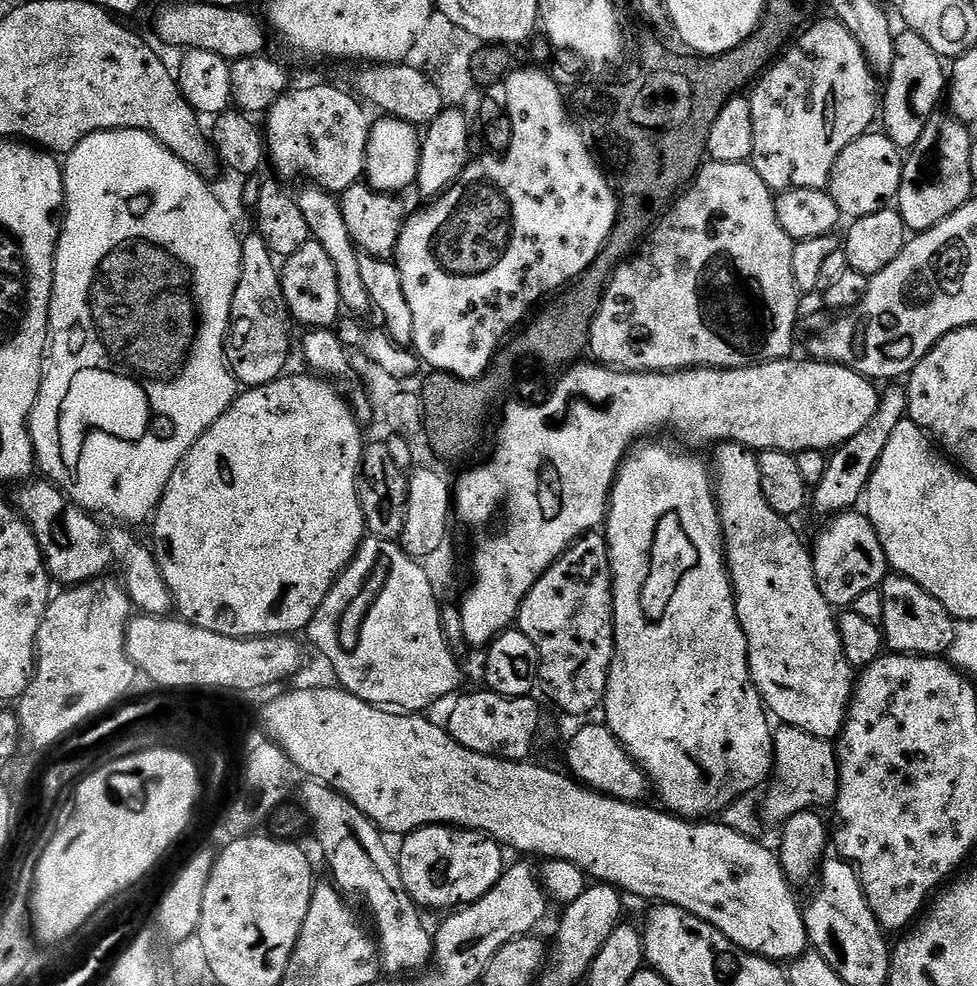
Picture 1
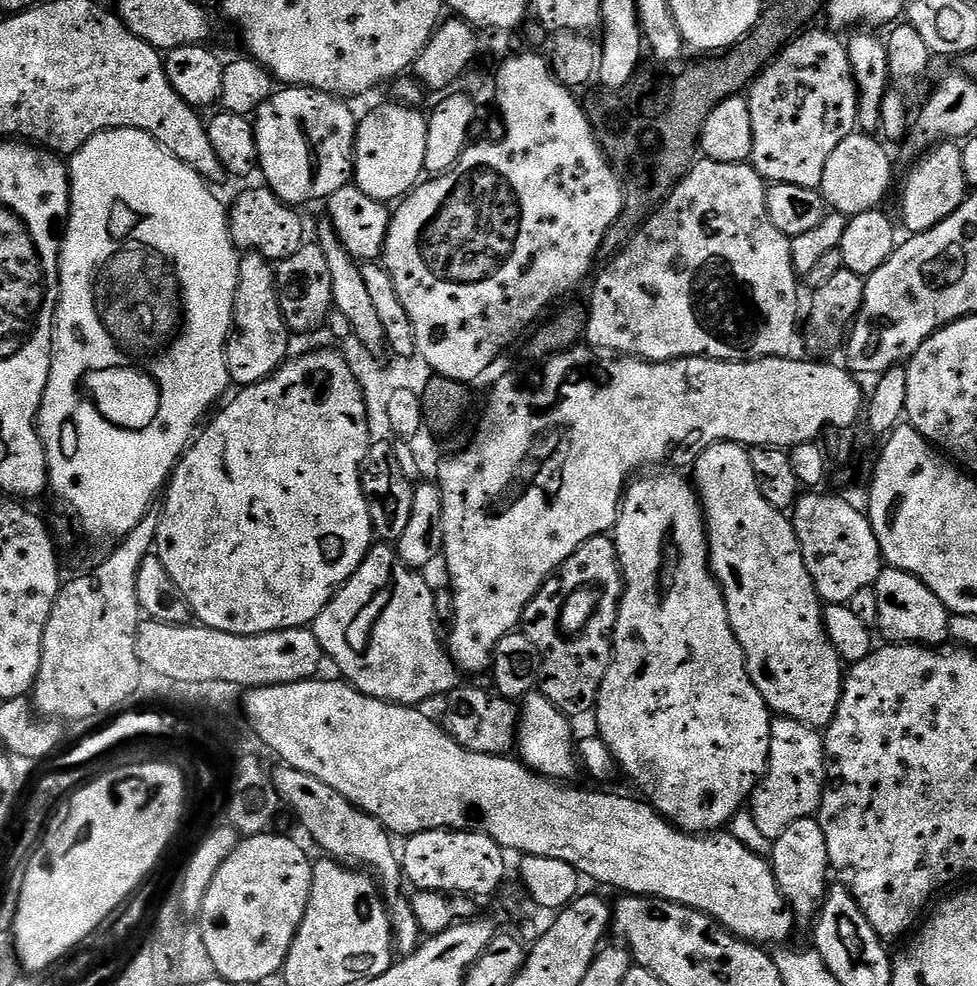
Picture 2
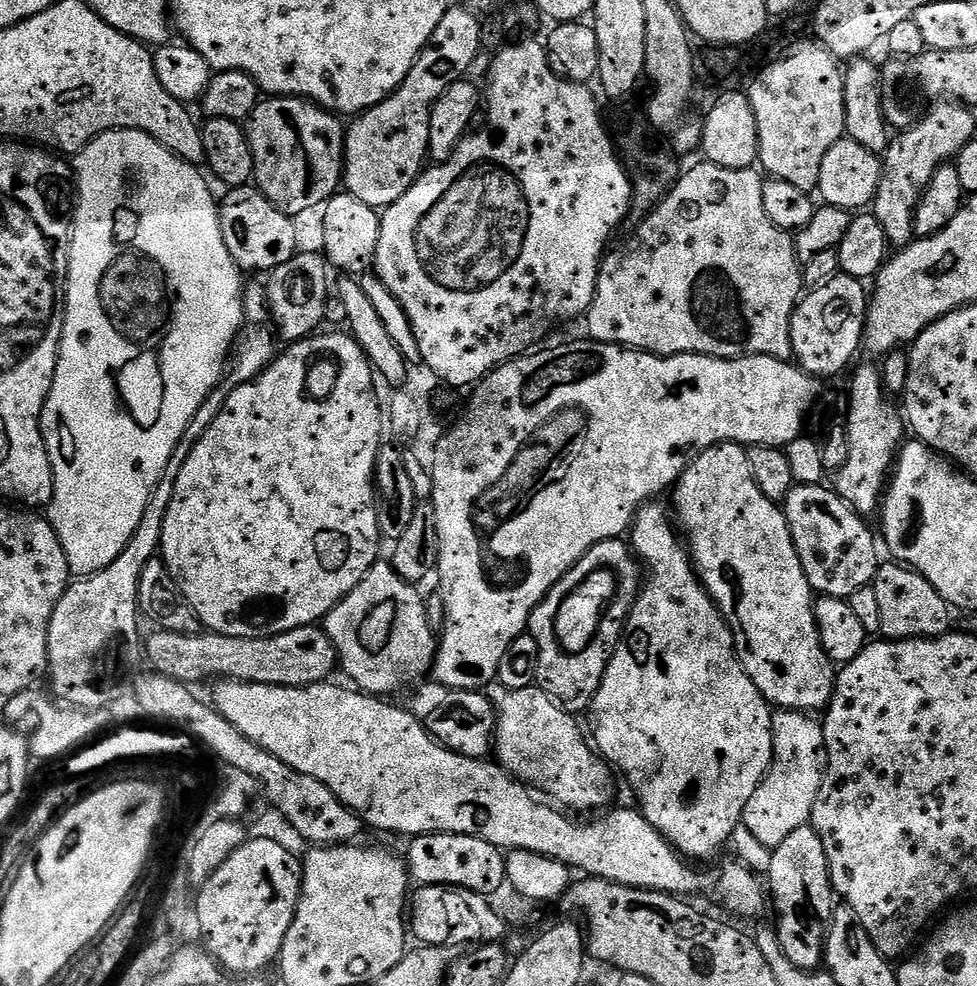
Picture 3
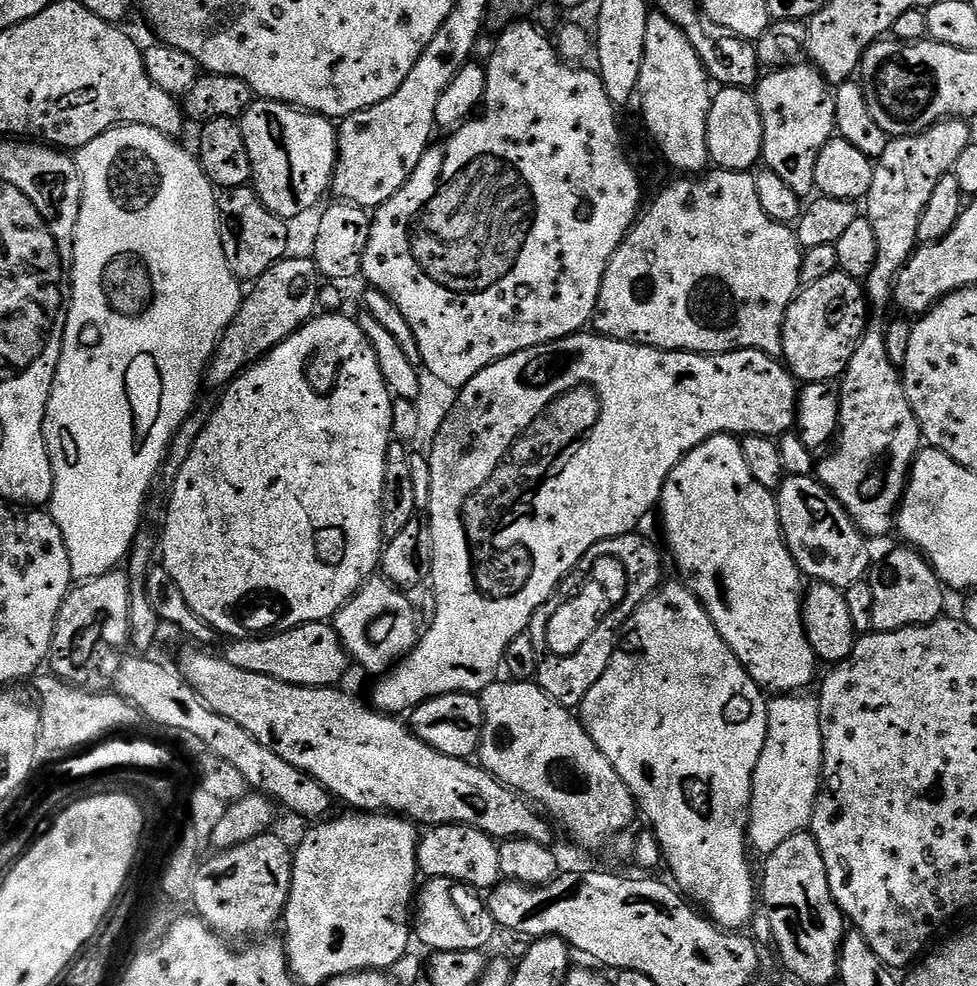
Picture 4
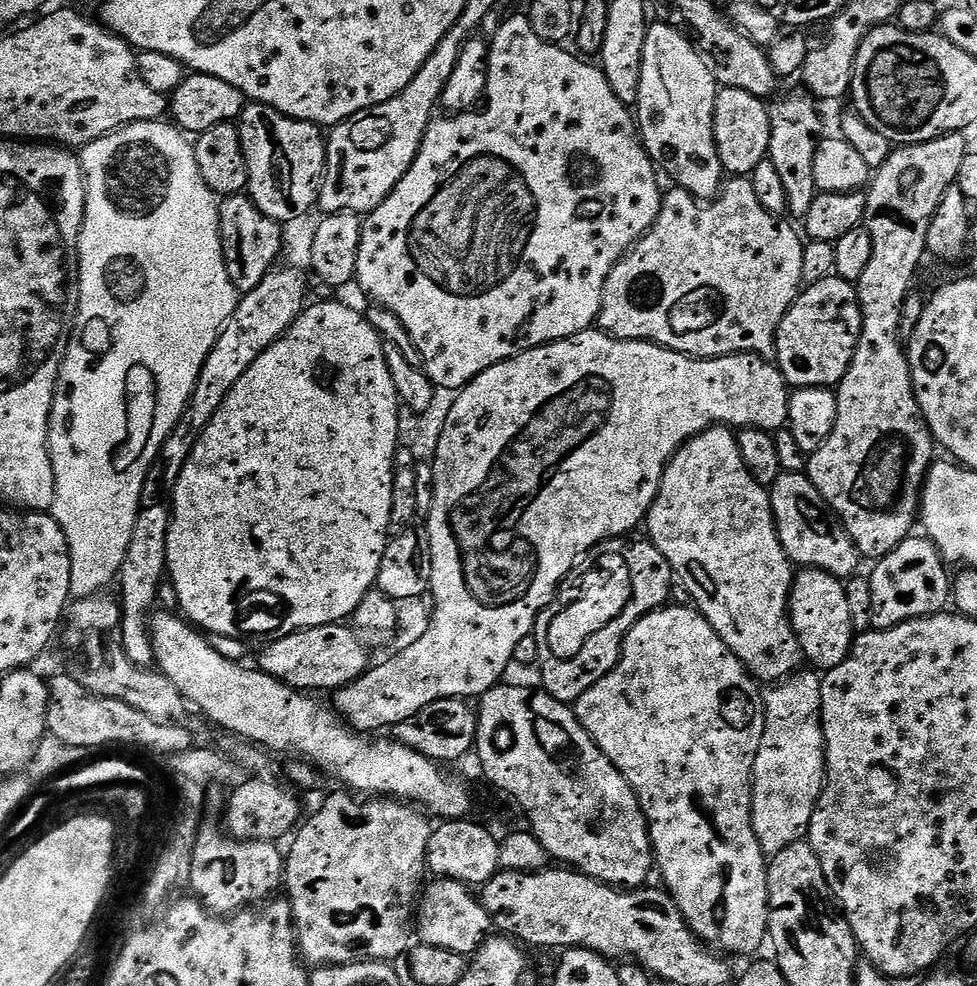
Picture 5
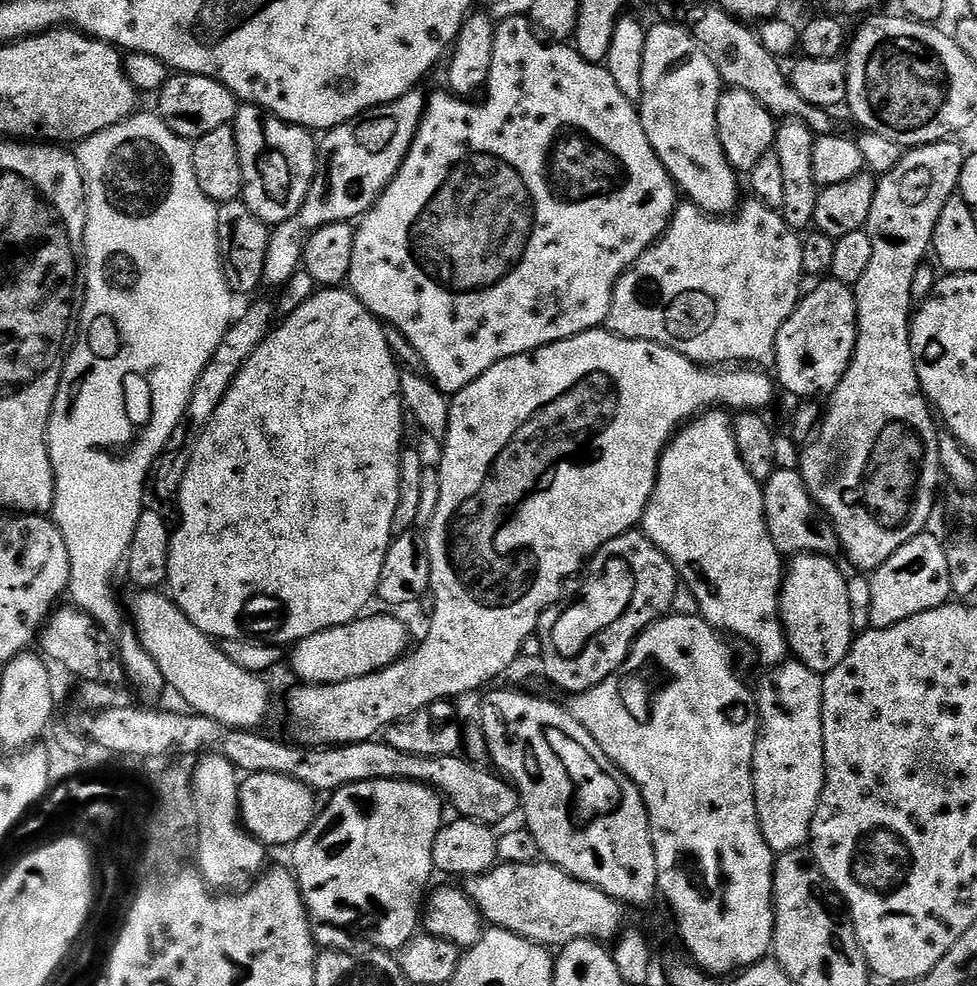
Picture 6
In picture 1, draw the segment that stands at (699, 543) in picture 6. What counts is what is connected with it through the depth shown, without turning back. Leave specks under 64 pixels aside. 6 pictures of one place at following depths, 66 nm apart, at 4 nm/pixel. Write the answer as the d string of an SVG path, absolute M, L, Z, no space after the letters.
M724 442L715 449L716 464L714 460L714 487L716 489L716 505L720 508L720 521L724 531L724 554L728 557L728 573L732 579L732 589L736 595L736 609L738 610L738 622L746 634L748 643L748 665L752 681L764 699L764 706L773 717L780 719L781 725L789 724L798 730L806 730L806 734L814 734L814 738L835 741L840 732L844 729L844 721L848 718L848 708L852 704L852 693L856 691L857 673L852 664L846 658L842 650L842 638L840 637L840 626L837 613L832 604L826 602L822 590L816 581L814 566L812 565L812 553L800 541L800 536L791 528L789 521L780 516L766 502L766 494L762 494L762 477L758 474L758 455L753 449L747 448L744 444Z

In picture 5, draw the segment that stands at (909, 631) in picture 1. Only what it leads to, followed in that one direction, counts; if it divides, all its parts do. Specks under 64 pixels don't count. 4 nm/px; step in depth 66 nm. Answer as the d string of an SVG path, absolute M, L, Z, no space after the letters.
M927 535L909 536L890 554L879 557L875 564L876 569L870 572L870 579L874 594L872 623L877 629L893 628L907 620L934 616L949 607L950 576L948 580L947 572L949 569L946 567L944 557Z

